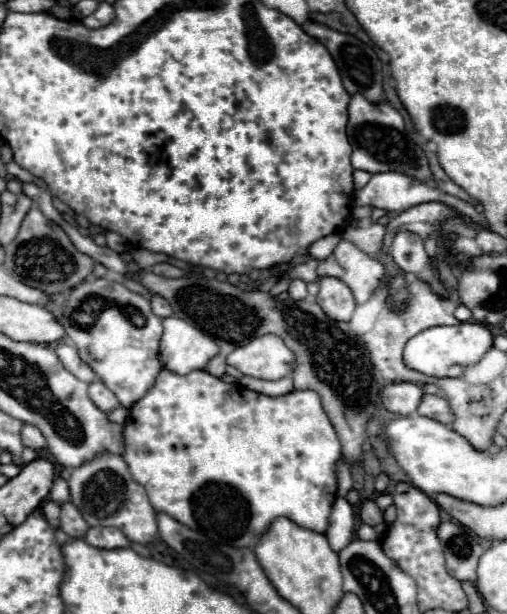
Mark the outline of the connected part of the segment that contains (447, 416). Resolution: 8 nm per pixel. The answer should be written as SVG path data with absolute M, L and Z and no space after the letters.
M434 394L422 396L422 402L418 406L418 414L434 418L442 424L448 424L452 420L452 412L450 412L450 406L446 404L446 400L440 398L440 396L434 396Z

